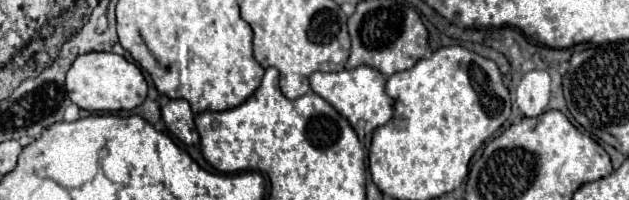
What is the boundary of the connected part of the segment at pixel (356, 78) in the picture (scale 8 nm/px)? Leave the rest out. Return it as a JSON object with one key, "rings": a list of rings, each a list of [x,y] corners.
{"rings":[[[366,65],[352,69],[352,71],[338,71],[338,73],[320,73],[318,71],[318,73],[312,73],[310,87],[314,89],[314,93],[324,97],[342,117],[346,117],[352,127],[358,127],[358,123],[360,123],[360,127],[364,127],[366,141],[370,139],[374,129],[386,125],[392,119],[394,101],[384,91],[386,77],[382,73],[378,73],[376,69],[366,67]]]}

